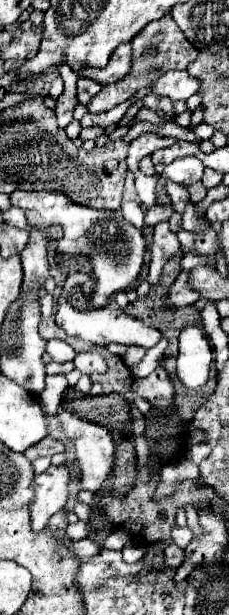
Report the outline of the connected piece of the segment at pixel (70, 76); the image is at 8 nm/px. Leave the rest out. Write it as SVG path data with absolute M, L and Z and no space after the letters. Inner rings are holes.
M59 66L59 74L65 80L65 92L57 100L55 114L57 114L59 126L67 128L69 122L73 120L73 110L79 104L79 100L77 100L77 80L79 80L79 76L69 66Z

